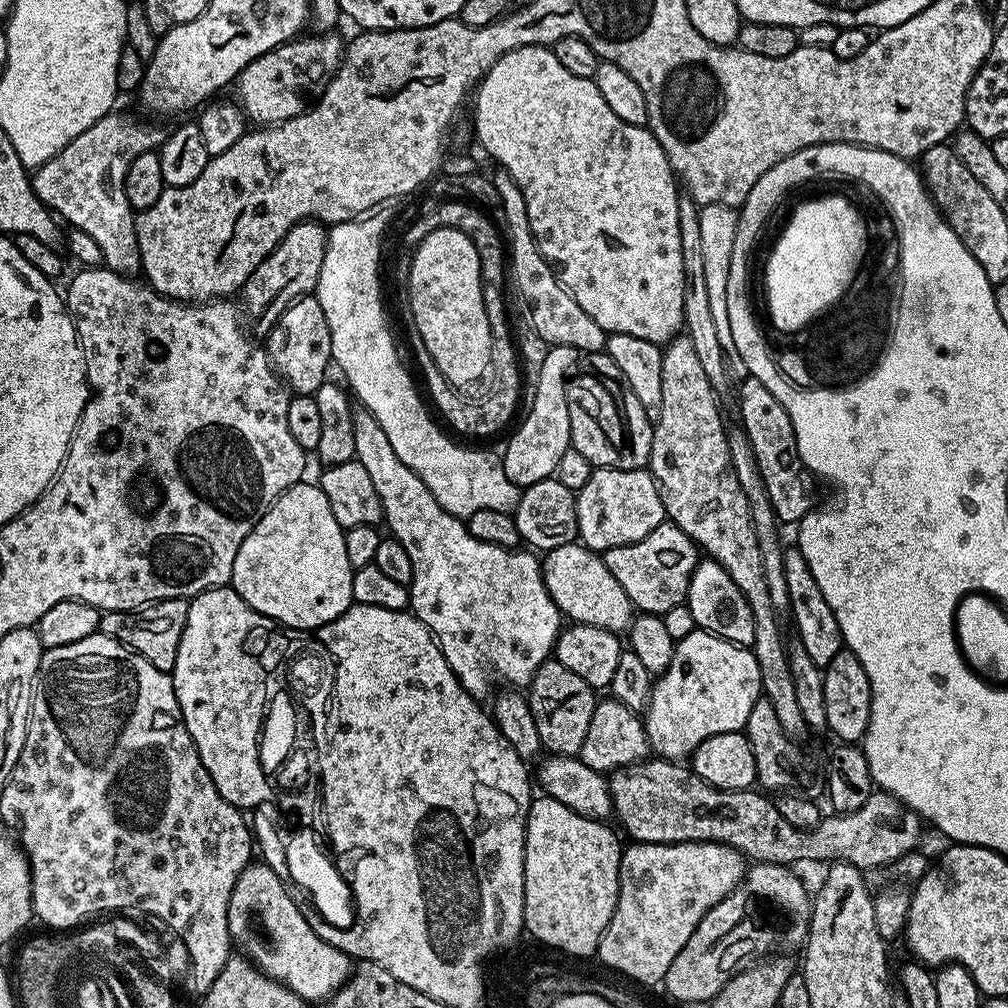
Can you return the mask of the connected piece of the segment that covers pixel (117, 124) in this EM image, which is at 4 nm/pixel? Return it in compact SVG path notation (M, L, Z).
M113 110L103 116L90 130L82 130L70 146L66 146L54 158L50 158L41 168L31 173L32 188L36 197L49 209L63 213L72 228L82 230L102 246L104 264L117 272L120 276L135 277L141 271L140 251L136 237L136 216L132 203L126 198L124 179L134 162L143 152L159 149L166 139L165 129L160 129L156 124L147 124L144 120L135 120L132 116L123 116L120 110Z

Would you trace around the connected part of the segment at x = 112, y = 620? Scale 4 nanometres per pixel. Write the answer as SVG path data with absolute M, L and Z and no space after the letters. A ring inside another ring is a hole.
M187 599L157 600L154 604L145 604L130 612L106 612L100 617L99 631L106 636L113 636L127 648L146 658L150 666L170 674L178 658L178 646L182 642L182 630L186 626L188 606Z

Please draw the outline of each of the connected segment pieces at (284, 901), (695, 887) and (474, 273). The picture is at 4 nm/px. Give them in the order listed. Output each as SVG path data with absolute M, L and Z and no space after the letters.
M262 862L249 863L248 867L240 869L238 875L232 882L232 893L230 894L230 906L228 907L228 933L232 935L233 945L237 949L241 948L243 955L251 960L260 971L264 972L272 979L278 981L279 984L284 984L294 994L298 994L304 1000L309 1002L323 1002L336 991L337 988L343 986L347 982L348 977L354 971L353 961L342 950L338 950L334 946L330 946L322 938L318 938L318 934L314 934L314 930L310 930L310 922L306 922L306 918L302 918L302 910L298 910L298 906L294 902L290 902L290 894L286 894L284 889L284 881L278 878L278 874L274 874L274 870L270 870L270 866L266 866Z
M707 840L701 844L698 842L686 842L685 844L642 844L632 842L629 845L629 848L627 845L620 854L618 902L616 903L614 914L610 918L610 922L600 939L598 960L601 960L606 967L613 968L614 971L621 972L622 975L629 976L630 979L637 980L640 984L659 985L664 979L666 970L670 970L670 962L674 962L674 958L678 958L678 950L682 950L682 946L686 946L686 942L690 942L690 934L694 934L698 922L702 922L702 918L706 918L706 914L711 908L718 906L718 902L722 902L722 898L726 898L740 885L746 871L746 857L730 846L716 844L712 840Z
M439 228L415 245L411 255L412 265L406 289L408 304L412 307L412 320L416 323L415 335L422 338L430 358L434 358L434 366L438 366L449 384L459 386L482 379L484 371L492 368L492 331L484 301L484 277L480 275L480 259L478 250L474 250L474 242L458 230Z

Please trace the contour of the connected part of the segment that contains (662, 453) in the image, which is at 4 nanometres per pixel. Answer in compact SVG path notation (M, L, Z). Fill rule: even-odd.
M686 334L675 337L663 353L662 406L652 429L650 471L660 486L664 515L690 537L697 549L705 548L705 553L730 574L730 582L742 590L742 598L754 614L754 642L750 647L758 662L763 699L774 706L785 734L804 742L810 733L798 707L786 640L780 637L780 618L770 602L750 505L730 458L728 432L716 405L718 394L710 386L698 354L694 354L694 342Z

